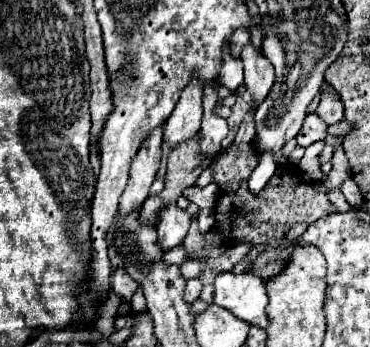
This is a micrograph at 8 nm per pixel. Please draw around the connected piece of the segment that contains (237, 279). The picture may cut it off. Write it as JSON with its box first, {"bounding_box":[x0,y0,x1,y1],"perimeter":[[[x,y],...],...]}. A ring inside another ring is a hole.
{"bounding_box":[215,272,269,328],"perimeter":[[[223,272],[215,278],[215,304],[229,310],[243,322],[259,328],[269,326],[267,292],[261,278],[253,274]]]}

